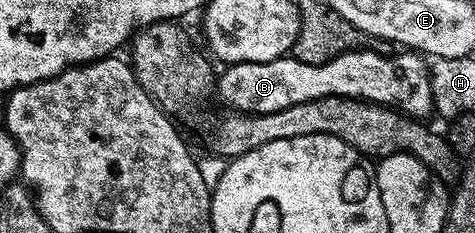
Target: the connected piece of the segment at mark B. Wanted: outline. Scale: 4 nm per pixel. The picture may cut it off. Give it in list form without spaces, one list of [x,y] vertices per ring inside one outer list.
[[[362,47],[359,49],[352,49],[349,53],[340,53],[337,57],[332,57],[329,61],[324,61],[322,65],[312,65],[311,63],[303,63],[298,57],[286,55],[268,61],[267,63],[239,63],[238,65],[230,65],[224,71],[225,74],[218,76],[215,81],[215,93],[219,98],[221,96],[220,104],[228,107],[230,110],[238,113],[270,113],[271,111],[283,111],[283,107],[295,107],[295,103],[307,103],[315,99],[323,99],[324,97],[354,97],[357,101],[371,101],[374,105],[388,105],[391,109],[397,109],[400,113],[404,113],[407,117],[414,119],[428,118],[428,113],[434,112],[433,108],[433,91],[431,89],[431,79],[429,78],[430,66],[427,64],[426,58],[416,51],[397,51],[394,57],[384,57],[381,53],[376,53],[373,47]]]

